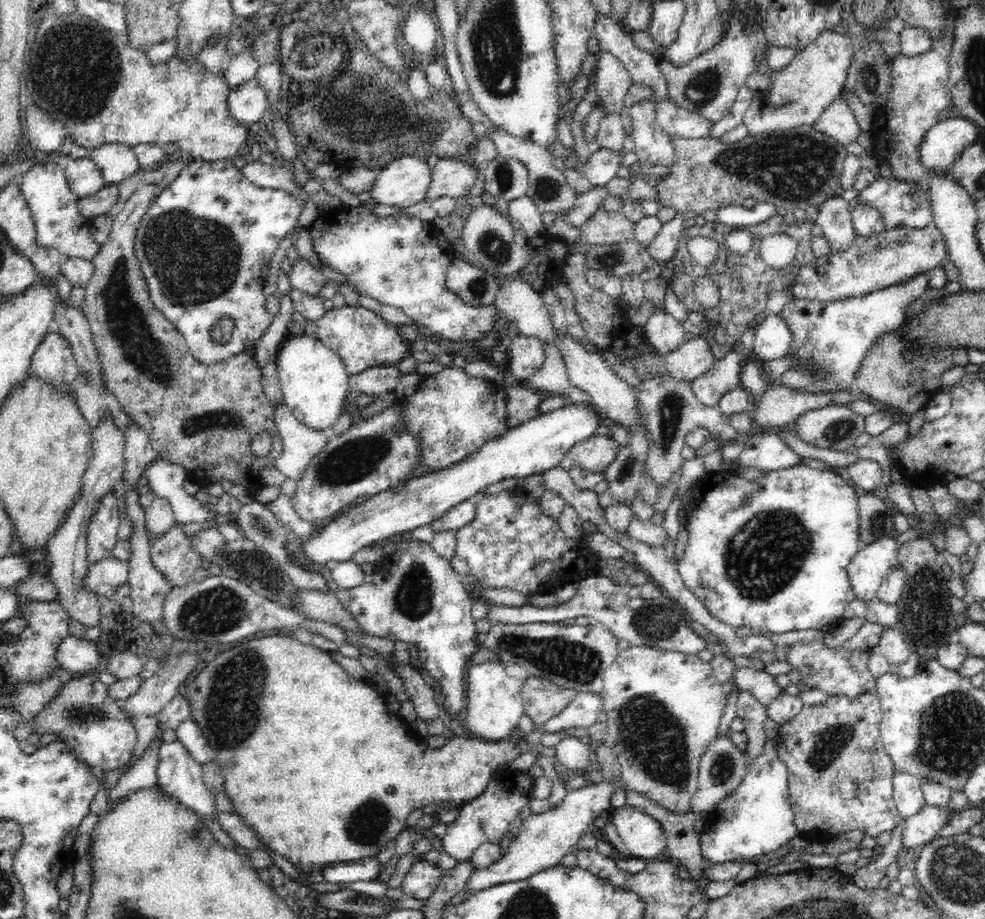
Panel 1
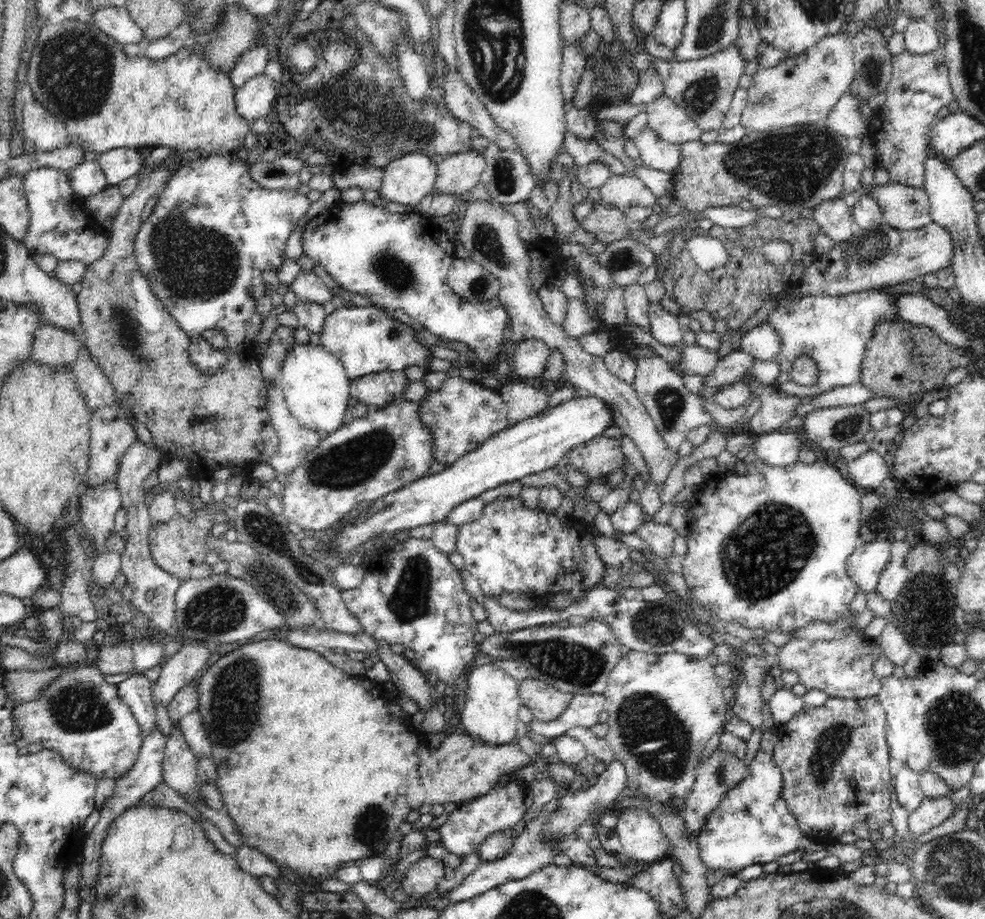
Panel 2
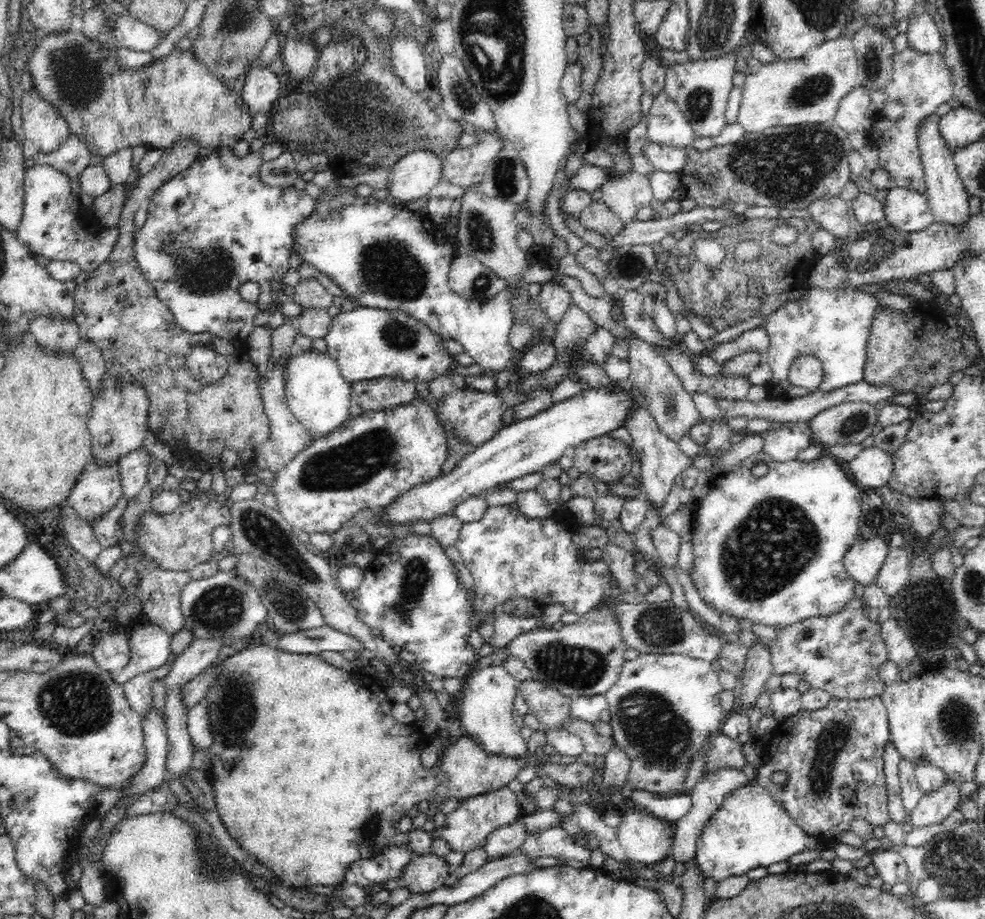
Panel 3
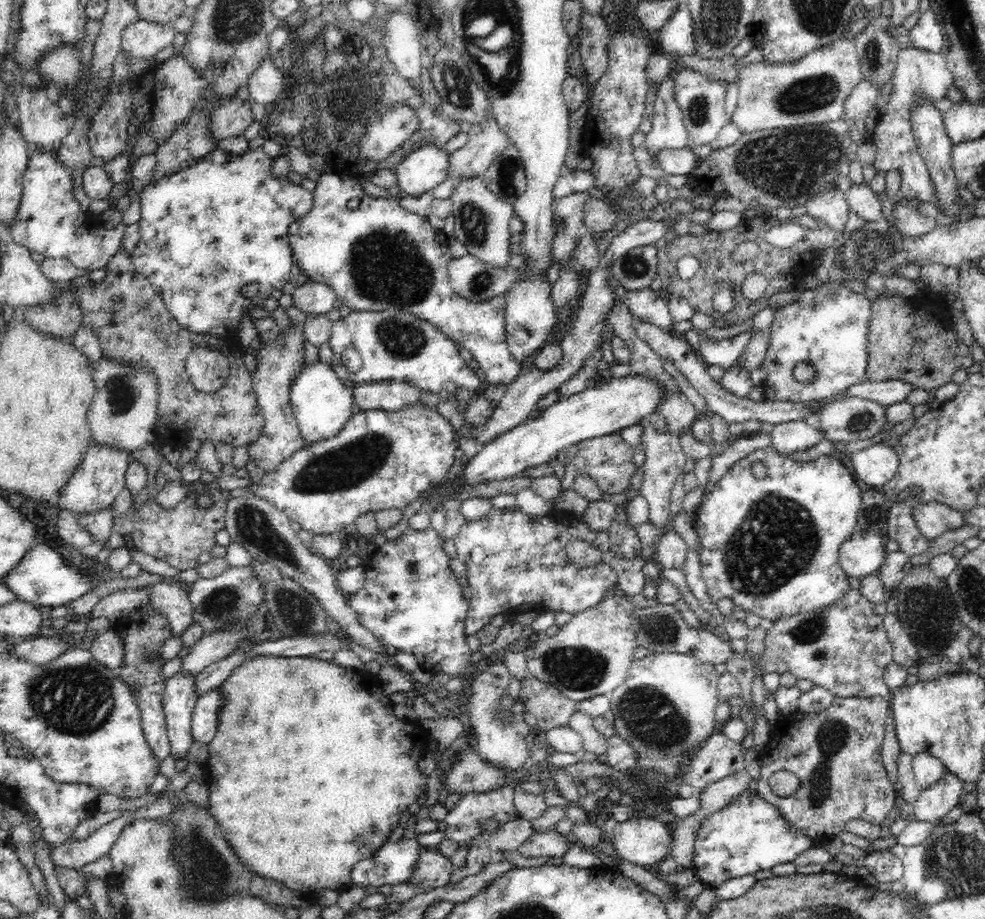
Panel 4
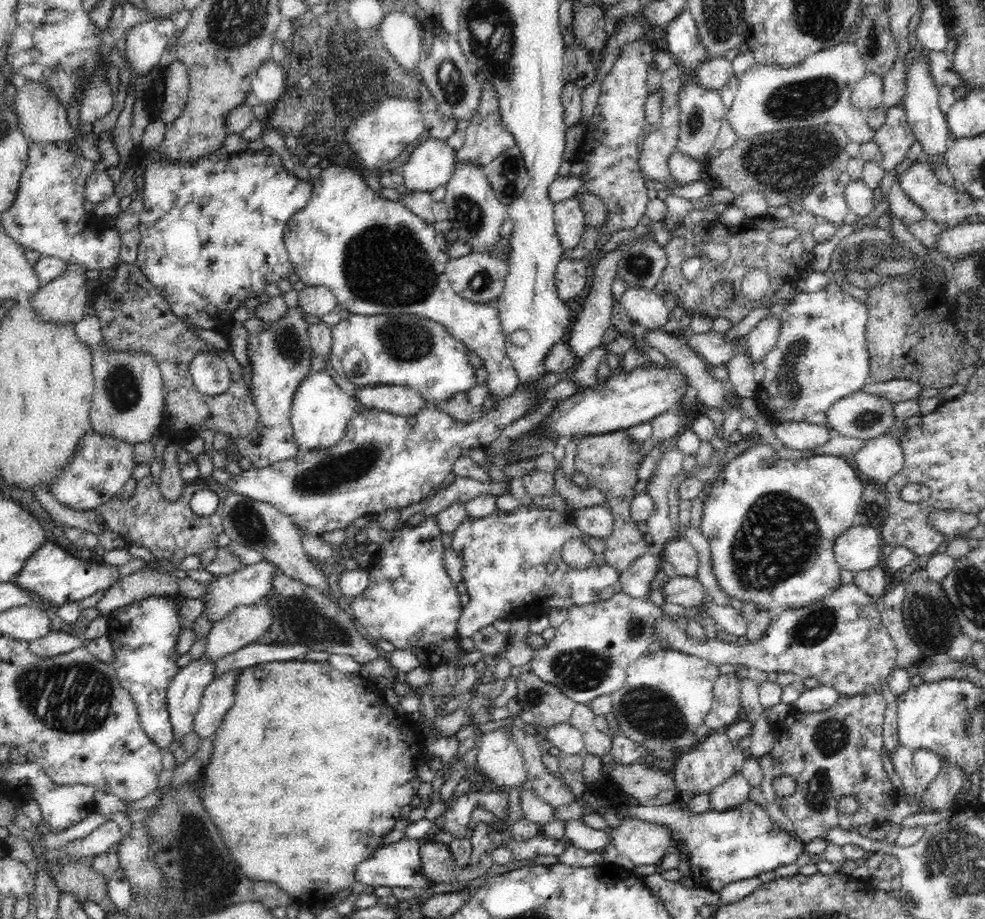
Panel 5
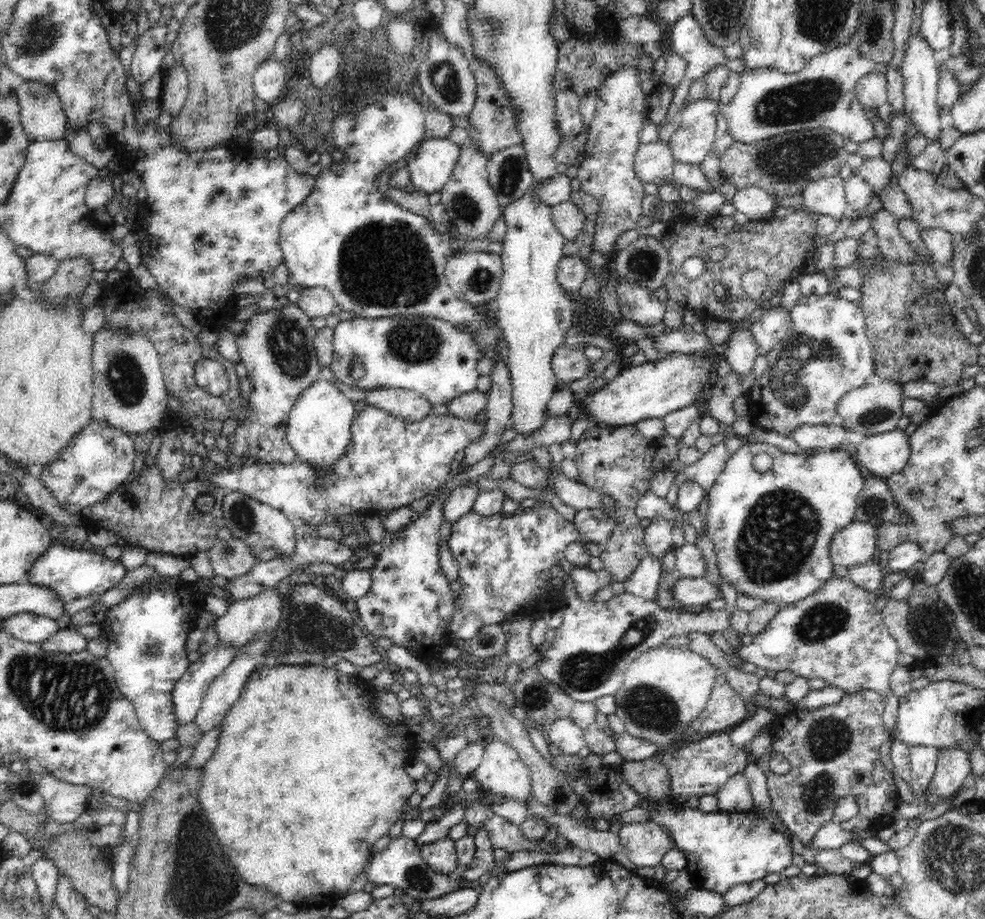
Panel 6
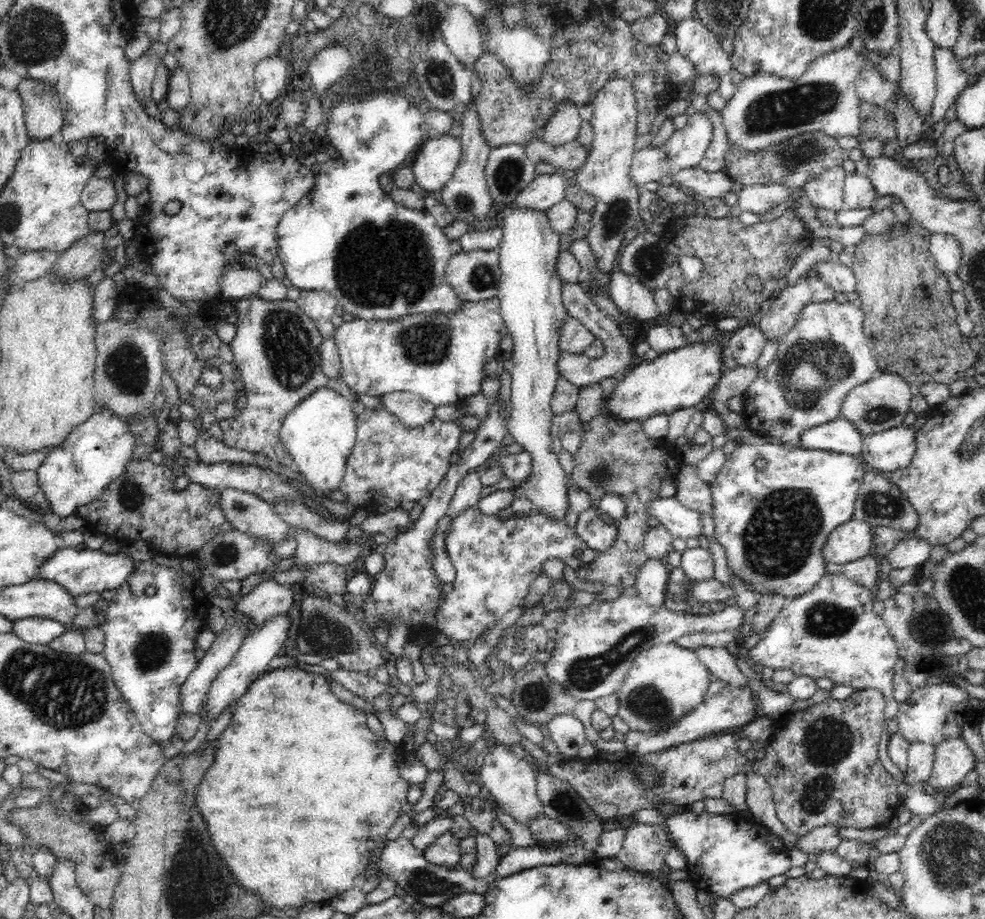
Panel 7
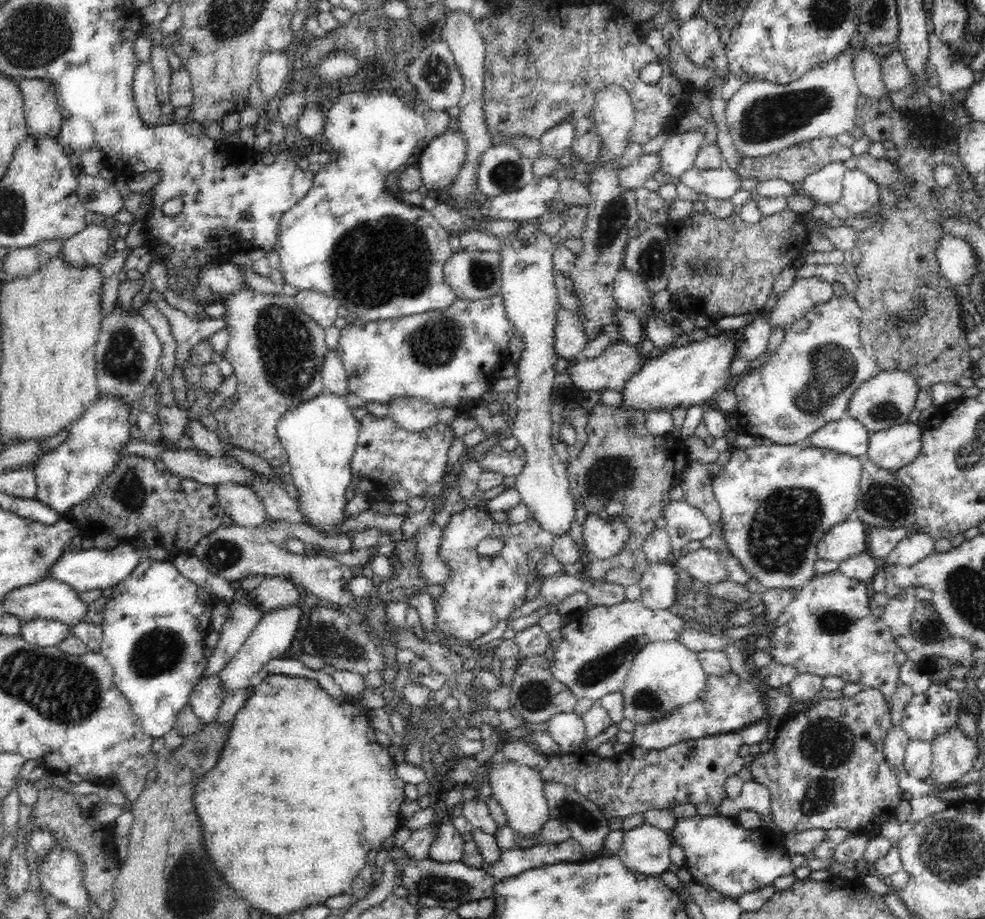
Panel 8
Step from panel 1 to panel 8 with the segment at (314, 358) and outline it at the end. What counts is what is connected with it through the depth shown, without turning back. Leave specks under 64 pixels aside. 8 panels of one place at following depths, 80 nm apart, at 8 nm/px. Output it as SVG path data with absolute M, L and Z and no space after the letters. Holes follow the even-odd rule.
M323 394L284 412L277 424L277 435L288 452L292 480L298 488L299 514L303 522L325 535L339 535L344 520L346 488L352 484L351 462L358 446L359 422L347 402L338 396Z

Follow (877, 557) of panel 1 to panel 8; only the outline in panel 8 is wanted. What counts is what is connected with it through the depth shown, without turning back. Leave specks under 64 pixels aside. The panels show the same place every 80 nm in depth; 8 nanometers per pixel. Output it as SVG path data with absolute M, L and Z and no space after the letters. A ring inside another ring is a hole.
M851 517L834 524L816 546L816 554L822 560L844 562L867 550L867 530L863 520Z

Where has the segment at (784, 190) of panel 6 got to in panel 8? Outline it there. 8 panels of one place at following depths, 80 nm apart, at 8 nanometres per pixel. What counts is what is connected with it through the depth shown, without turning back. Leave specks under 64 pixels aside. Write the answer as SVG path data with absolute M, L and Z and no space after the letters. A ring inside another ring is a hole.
M825 137L812 142L798 144L797 147L788 148L786 152L778 152L777 155L760 156L760 158L747 159L746 156L740 156L740 164L735 172L742 179L755 178L759 182L766 180L784 180L790 184L802 182L811 173L816 173L818 169L824 168L828 164L845 163L854 157L850 147L839 144L837 138Z

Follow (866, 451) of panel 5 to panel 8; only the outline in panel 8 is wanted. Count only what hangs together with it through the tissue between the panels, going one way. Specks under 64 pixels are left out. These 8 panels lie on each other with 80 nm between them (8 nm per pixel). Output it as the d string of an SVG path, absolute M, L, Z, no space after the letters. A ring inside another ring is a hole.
M910 423L869 434L867 457L876 465L896 472L909 465L920 452L925 425Z

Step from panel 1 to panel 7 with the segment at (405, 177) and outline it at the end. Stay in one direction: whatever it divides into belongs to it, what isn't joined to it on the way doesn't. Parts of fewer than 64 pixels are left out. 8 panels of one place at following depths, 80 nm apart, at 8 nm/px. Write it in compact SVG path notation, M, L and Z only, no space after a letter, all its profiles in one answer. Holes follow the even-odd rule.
M448 135L426 141L412 162L416 184L423 190L438 192L450 182L462 157L460 139Z

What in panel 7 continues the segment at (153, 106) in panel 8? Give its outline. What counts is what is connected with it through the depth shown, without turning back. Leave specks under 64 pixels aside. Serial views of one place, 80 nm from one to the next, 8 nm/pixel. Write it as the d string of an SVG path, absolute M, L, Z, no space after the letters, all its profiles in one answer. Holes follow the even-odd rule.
M161 41L152 42L148 50L134 61L130 68L131 85L133 86L136 100L152 100L150 97L152 80L154 80L156 68L163 56L168 52L167 44Z

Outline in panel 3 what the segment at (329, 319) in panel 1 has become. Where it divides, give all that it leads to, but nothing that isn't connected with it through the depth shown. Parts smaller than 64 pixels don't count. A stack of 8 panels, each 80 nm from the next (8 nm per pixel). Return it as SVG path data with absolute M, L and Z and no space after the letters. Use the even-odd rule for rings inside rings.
M355 308L352 311L340 311L336 316L331 317L324 340L328 348L327 353L336 359L340 374L349 383L382 377L430 382L432 378L438 378L440 374L454 372L452 366L456 366L456 362L450 358L446 348L442 348L442 340L438 338L438 334L433 332L432 328L428 328L422 321L416 320L402 310Z

